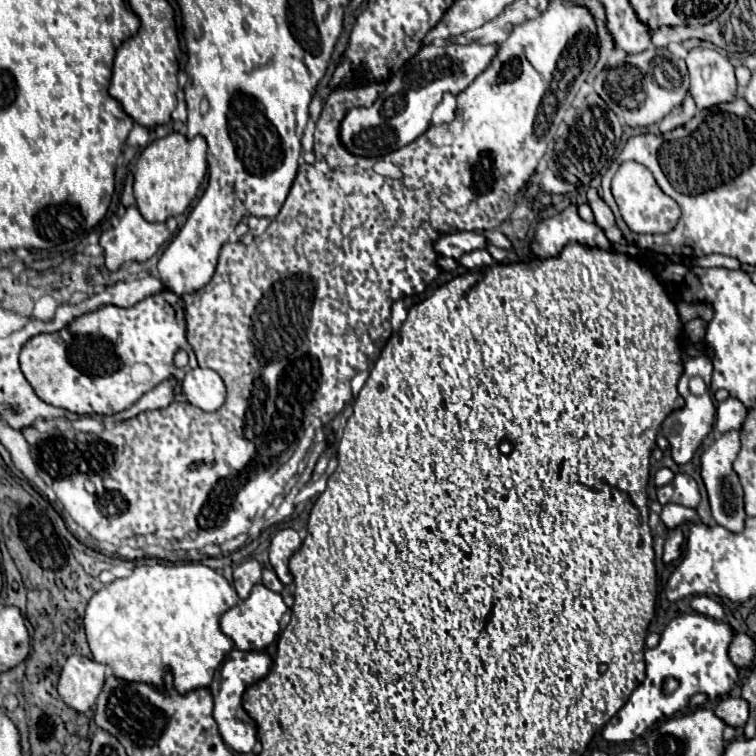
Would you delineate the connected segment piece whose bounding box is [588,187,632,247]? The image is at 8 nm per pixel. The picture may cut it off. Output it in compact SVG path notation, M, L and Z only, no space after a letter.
M590 187L588 189L588 205L594 213L594 221L596 225L604 231L604 235L612 241L612 243L620 243L620 245L632 245L628 239L624 239L624 235L620 233L620 229L616 227L616 221L614 221L614 215L610 211L610 207L598 197L598 192L595 188Z

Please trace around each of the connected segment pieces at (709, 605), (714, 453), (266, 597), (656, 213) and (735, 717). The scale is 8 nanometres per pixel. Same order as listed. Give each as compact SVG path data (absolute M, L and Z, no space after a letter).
M693 596L690 605L694 611L716 620L723 620L725 617L722 606L707 596Z
M728 431L720 439L716 439L708 449L704 449L700 455L700 475L702 475L702 481L708 491L712 517L720 527L728 529L730 533L740 533L744 529L744 519L746 519L742 485L740 485L736 471L732 469L732 463L736 459L738 451L740 451L740 433Z
M258 583L250 591L250 597L246 601L242 601L242 605L236 605L236 607L228 609L220 617L220 629L222 629L224 635L228 635L234 641L234 645L240 651L264 651L278 637L280 619L286 611L288 611L288 607L282 601L280 593L274 593L268 587L264 587L262 583Z
M626 161L620 165L612 179L612 193L626 225L635 233L664 234L671 231L680 219L680 207L676 205L676 201L660 193L660 187L656 185L652 173L648 173L648 169L644 169L644 165L636 161Z
M726 697L716 705L714 715L730 727L742 727L748 719L748 703L740 697Z

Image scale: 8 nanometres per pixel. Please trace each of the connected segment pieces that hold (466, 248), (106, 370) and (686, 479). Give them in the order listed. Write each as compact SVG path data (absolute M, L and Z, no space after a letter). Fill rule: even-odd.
M458 231L450 235L442 235L436 243L434 249L444 255L444 257L454 257L460 259L464 253L476 251L476 249L486 249L488 239L482 233L468 233L468 231Z
M164 289L162 293L152 295L152 297L140 301L140 303L136 303L134 307L120 309L120 307L114 307L114 305L106 305L106 307L94 311L94 313L86 313L86 315L74 319L66 329L62 329L62 331L58 331L58 333L42 333L42 335L34 335L34 337L32 337L32 339L22 347L22 353L20 353L20 367L22 367L24 377L26 377L28 383L32 385L34 393L36 393L42 401L46 401L48 405L54 405L54 407L66 409L66 411L76 413L76 415L114 415L114 413L120 413L120 411L124 411L124 409L130 409L130 407L132 407L132 405L134 405L134 403L136 403L144 393L148 393L152 387L156 387L158 383L162 383L162 381L166 381L166 379L170 379L170 377L176 379L176 387L174 387L174 391L176 391L176 393L182 393L182 379L184 379L184 375L186 375L188 371L196 369L198 363L196 363L196 355L194 355L194 351L192 351L192 345L186 341L184 303L182 303L182 299L180 299L178 295L174 295L172 291ZM176 349L184 349L184 351L188 353L188 357L190 357L190 363L188 363L186 367L182 367L182 369L174 367L174 361L172 361Z
M678 473L668 485L658 487L658 501L660 505L678 503L690 509L696 509L701 495L697 482L685 473Z

